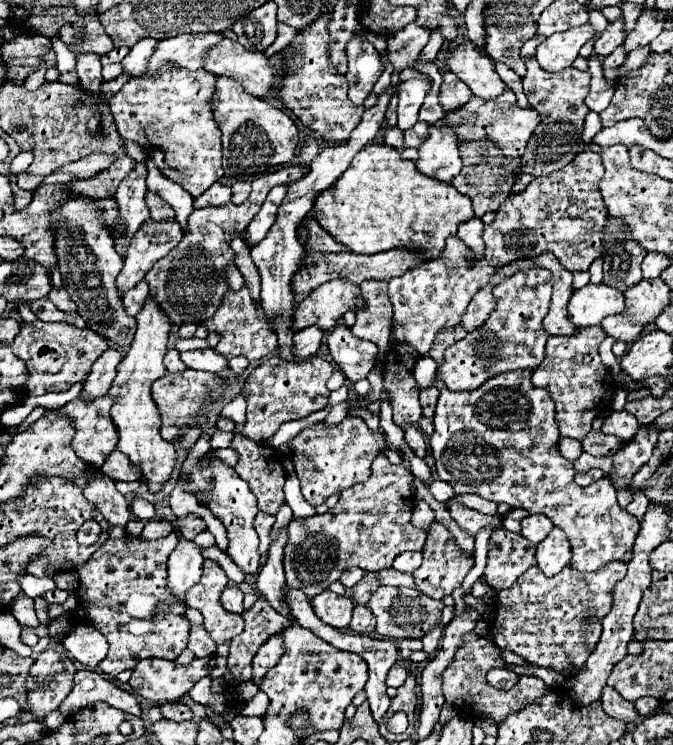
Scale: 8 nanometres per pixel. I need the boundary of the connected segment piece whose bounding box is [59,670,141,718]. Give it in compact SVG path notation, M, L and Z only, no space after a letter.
M77 670L75 686L69 692L69 696L61 702L59 712L65 718L69 718L69 714L77 714L77 710L81 710L93 702L107 702L109 706L115 706L115 708L135 714L135 716L141 714L141 706L133 694L129 694L129 692L121 690L119 686L115 686L113 682L105 680L99 672Z

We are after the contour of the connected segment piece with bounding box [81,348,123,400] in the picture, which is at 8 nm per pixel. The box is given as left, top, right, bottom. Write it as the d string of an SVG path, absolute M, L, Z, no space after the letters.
M115 348L105 350L105 354L101 354L101 358L97 358L97 362L93 364L93 370L89 372L87 382L83 386L83 394L81 396L85 400L91 400L91 398L107 394L115 374L117 374L117 366L119 366L121 358L123 356Z

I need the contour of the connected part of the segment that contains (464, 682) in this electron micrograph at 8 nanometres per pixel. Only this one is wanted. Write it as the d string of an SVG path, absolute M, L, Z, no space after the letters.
M479 636L473 642L461 644L461 650L457 650L453 662L443 672L443 696L445 696L445 702L455 704L465 718L473 718L473 716L491 718L493 722L499 724L509 714L523 710L533 700L537 700L537 698L551 692L551 688L543 680L539 680L535 676L525 676L525 674L519 676L517 686L513 686L511 690L497 690L497 688L493 688L493 686L489 686L485 682L485 674L489 670L493 670L493 668L509 668L505 664L505 660L503 660L501 648L497 644L493 644L493 640L489 640L485 636Z

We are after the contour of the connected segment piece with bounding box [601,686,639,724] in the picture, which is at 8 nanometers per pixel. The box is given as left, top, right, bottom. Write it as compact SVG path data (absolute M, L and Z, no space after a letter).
M611 686L603 688L603 696L601 696L601 704L605 714L609 714L611 718L623 720L627 724L635 724L639 720L639 712L635 708L633 702L627 702L625 698L621 698L617 694L617 690L613 690Z

